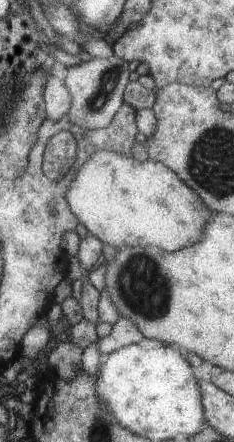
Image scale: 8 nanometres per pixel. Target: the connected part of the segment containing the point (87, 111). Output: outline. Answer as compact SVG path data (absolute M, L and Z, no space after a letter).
M115 55L105 59L94 58L86 62L67 67L63 85L69 91L71 101L67 109L67 119L71 125L81 129L93 130L105 127L122 104L121 95L127 85L127 62Z

